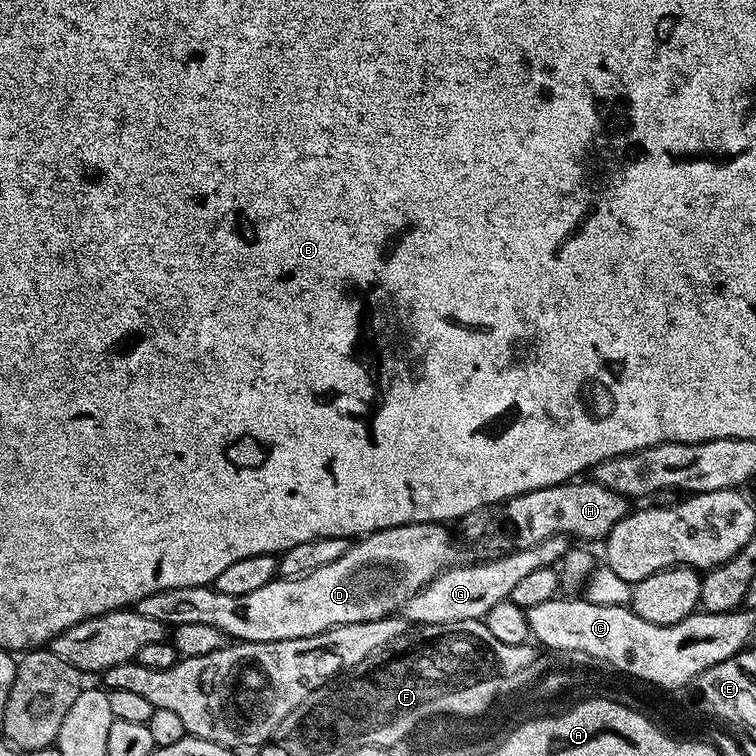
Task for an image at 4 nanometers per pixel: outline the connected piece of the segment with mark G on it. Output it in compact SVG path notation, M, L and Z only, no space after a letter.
M555 536L538 542L538 546L533 548L519 548L516 552L507 552L504 556L481 559L481 564L446 568L404 604L403 619L412 626L484 620L488 612L498 606L498 602L511 597L514 586L518 586L518 582L525 580L533 570L559 565L569 547L569 537Z

